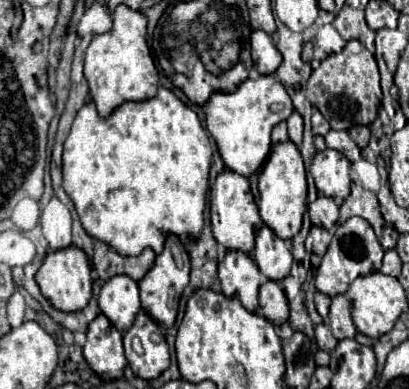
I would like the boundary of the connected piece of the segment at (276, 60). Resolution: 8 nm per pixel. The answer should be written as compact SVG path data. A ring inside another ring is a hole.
M253 31L249 41L251 41L253 69L259 75L263 75L263 73L275 73L277 67L281 65L281 53L275 49L273 39L265 31Z

